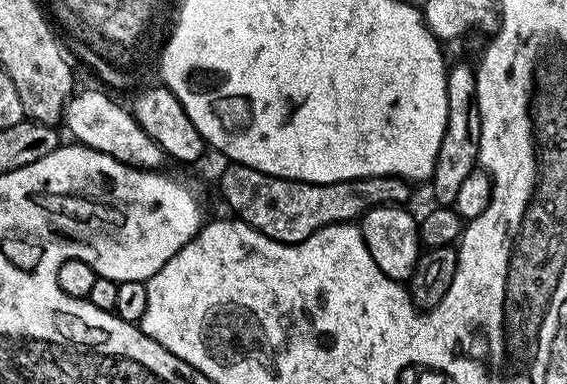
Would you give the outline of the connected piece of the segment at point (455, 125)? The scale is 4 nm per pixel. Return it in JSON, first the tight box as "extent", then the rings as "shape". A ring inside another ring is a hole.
{"extent":[432,63,480,205],"shape":[[[458,63],[446,72],[446,88],[448,89],[448,121],[444,129],[444,141],[440,141],[440,153],[436,153],[436,165],[432,176],[434,183],[434,200],[438,205],[453,205],[459,196],[459,190],[468,175],[478,167],[478,142],[480,141],[480,115],[478,102],[474,100],[476,93],[475,68],[466,63]]]}

